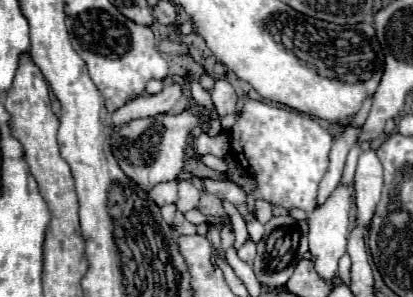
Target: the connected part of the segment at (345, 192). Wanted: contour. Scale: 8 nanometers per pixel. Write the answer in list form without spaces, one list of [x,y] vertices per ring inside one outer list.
[[[338,184],[332,196],[318,206],[310,216],[308,216],[308,240],[310,240],[310,254],[312,262],[316,266],[316,272],[324,278],[330,280],[338,272],[338,260],[346,252],[346,238],[348,238],[348,218],[350,218],[350,198],[352,198],[354,186],[352,184]]]

